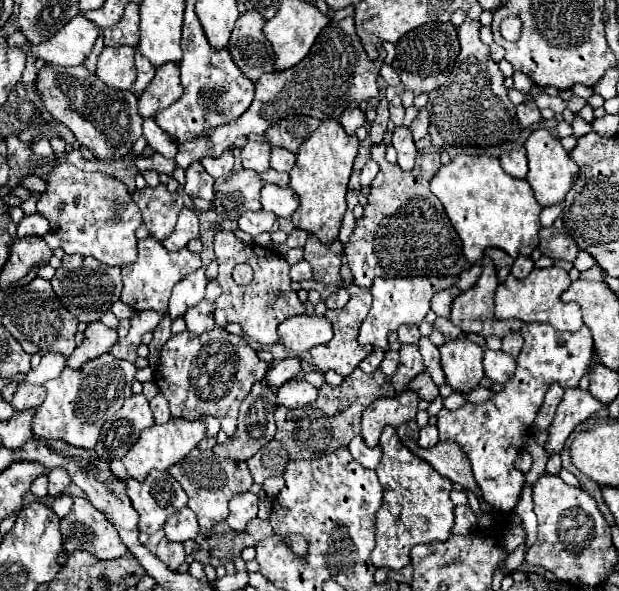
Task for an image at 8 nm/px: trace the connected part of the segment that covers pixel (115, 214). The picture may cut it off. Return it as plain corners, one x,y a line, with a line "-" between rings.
52,137
50,145
56,153
56,173
48,181
48,189
38,201
38,213
50,221
52,233
60,239
64,253
92,255
104,265
130,265
136,261
134,231
142,223
140,209
136,207
128,187
104,173
86,173
70,165
66,159
66,141

